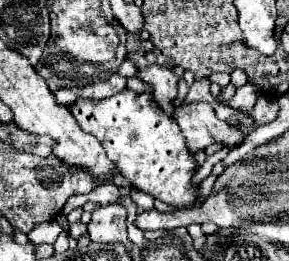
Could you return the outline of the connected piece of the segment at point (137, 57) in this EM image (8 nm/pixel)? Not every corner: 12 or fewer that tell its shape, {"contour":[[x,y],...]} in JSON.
{"contour":[[127,52],[137,78],[151,86],[157,104],[173,114],[177,82],[173,70],[145,58]]}

